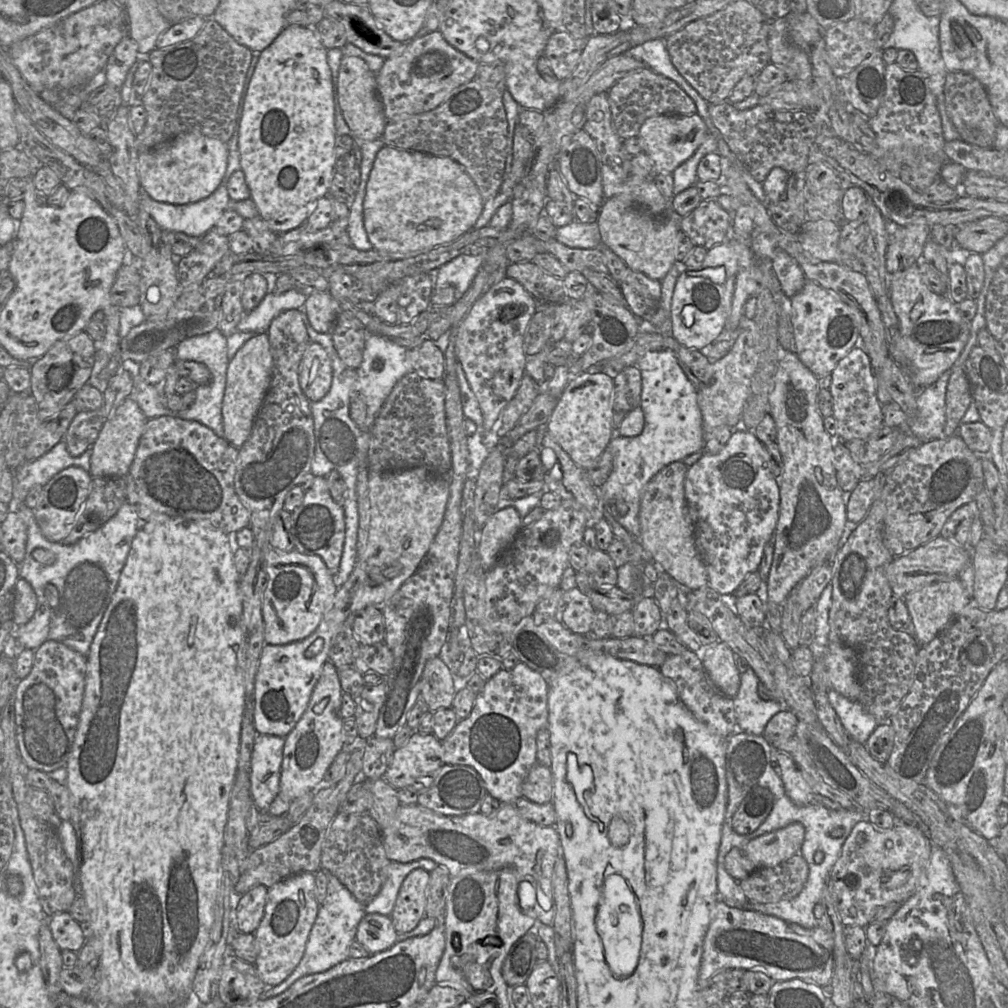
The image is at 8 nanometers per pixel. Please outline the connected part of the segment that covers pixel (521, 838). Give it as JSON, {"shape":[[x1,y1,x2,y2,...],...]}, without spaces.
{"shape":[[515,803,502,804,494,816,481,812,446,816,418,804,400,805,391,821,381,827,381,837,391,862,431,859,446,867,451,878,460,874,516,868,523,881,536,889,536,904,526,911,531,912,539,924,553,925,556,904,552,879,555,863,562,855,559,834,555,826,541,826,523,817]]}

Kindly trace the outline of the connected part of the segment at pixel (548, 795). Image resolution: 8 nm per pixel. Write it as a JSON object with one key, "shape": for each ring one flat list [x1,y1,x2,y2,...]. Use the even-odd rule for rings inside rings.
{"shape":[[536,763,522,785,522,798,537,804,553,801,553,779,550,767]]}

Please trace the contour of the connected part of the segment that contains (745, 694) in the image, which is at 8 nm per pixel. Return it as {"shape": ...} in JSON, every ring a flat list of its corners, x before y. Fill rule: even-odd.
{"shape":[[750,667,741,674,740,687,733,698,736,728,753,735,762,735,768,721,785,708,782,701,776,699,762,700,757,688,760,683,754,670]]}

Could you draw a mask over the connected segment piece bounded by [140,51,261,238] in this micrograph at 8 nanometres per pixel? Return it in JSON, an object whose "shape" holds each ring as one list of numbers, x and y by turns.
{"shape":[[252,51,252,52,253,52,252,61,251,61,250,67,248,69,248,72,245,78,245,82,244,82,243,89,241,92,241,97,239,100,235,130,234,130,232,138,228,142,229,156,228,156,227,170,226,170,225,176,220,186,216,189,216,191,211,196,201,201,191,203,191,204,177,205,177,204,159,202,159,201,152,199,145,190,141,189,141,186,140,186,141,204,144,206,144,209,150,214,150,216,155,220,157,225,162,230,182,232,190,236,201,238,207,232,209,232,212,228,214,228,217,221,222,217,224,212,229,208,229,203,231,201,231,198,228,193,228,182,234,172,241,170,240,152,239,152,239,137,240,137,240,128,241,128,245,100,246,100,248,88,250,85,250,81,252,79,254,70,259,60,259,56,261,54,260,51]]}

